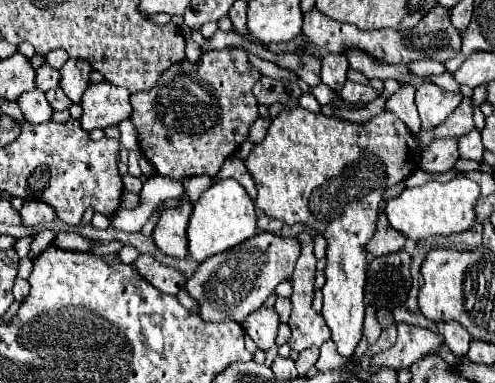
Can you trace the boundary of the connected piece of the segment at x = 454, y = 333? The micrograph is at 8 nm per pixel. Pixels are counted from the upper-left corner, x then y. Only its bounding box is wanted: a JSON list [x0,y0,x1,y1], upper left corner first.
[445,323,469,357]

